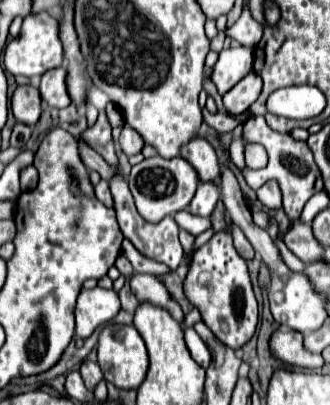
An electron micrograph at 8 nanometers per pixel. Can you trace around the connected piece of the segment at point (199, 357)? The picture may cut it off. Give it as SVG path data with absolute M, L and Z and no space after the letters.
M185 328L185 344L187 344L193 360L201 368L209 368L209 364L211 364L211 352L209 352L205 342L197 336L197 332L193 328Z

